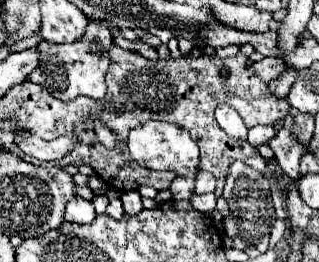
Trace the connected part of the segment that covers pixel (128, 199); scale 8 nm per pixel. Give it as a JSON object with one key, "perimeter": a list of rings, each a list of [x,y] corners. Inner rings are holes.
{"perimeter":[[[126,191],[120,195],[122,203],[124,203],[124,211],[128,215],[136,215],[140,213],[144,207],[142,207],[142,199],[140,199],[140,193],[138,191]]]}

